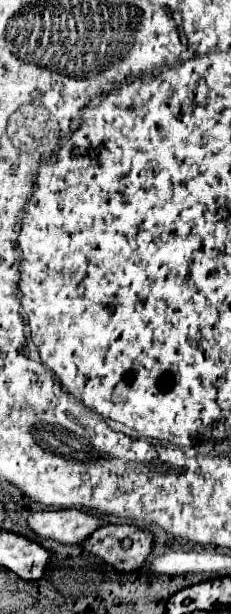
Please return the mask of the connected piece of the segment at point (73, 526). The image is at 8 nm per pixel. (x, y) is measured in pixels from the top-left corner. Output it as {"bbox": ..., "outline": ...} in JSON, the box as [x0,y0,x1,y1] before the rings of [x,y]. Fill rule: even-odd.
{"bbox":[28,509,102,543],"outline":[[[62,509],[62,511],[36,511],[28,517],[28,527],[44,539],[54,539],[60,543],[82,543],[90,533],[100,527],[102,521],[78,511],[78,509]]]}

